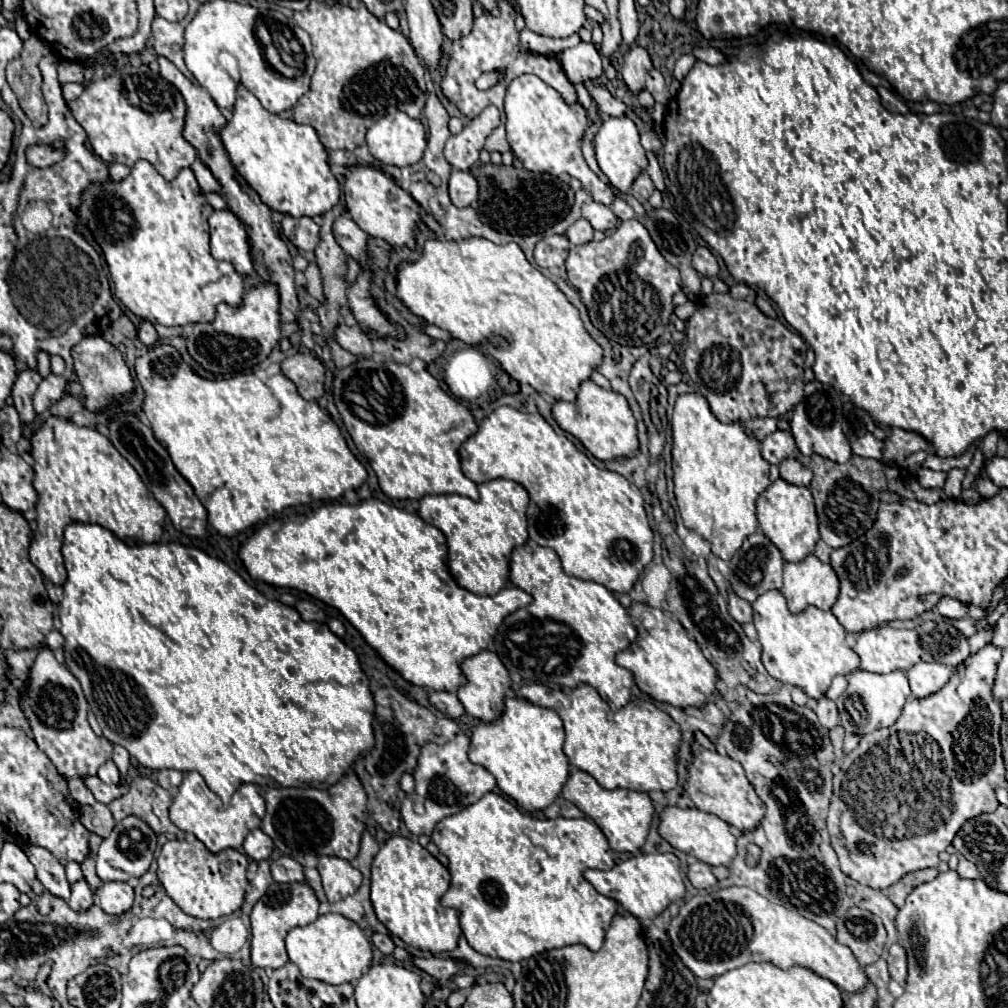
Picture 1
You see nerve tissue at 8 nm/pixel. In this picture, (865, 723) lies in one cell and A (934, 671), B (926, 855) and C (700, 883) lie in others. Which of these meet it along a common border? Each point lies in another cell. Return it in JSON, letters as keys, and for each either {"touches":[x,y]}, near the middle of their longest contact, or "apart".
{"A":{"touches":[908,683]},"B":{"touches":[893,723]},"C":"apart"}

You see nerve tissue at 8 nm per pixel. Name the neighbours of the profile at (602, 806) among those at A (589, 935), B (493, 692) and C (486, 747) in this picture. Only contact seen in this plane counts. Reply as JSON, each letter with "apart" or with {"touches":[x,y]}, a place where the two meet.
{"A":{"touches":[602,833]},"B":"apart","C":{"touches":[565,781]}}

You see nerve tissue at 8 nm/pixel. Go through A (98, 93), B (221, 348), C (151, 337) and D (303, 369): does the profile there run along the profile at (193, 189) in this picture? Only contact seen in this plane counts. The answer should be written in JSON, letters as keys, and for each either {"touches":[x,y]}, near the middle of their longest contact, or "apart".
{"A":{"touches":[158,170]},"B":{"touches":[217,305]},"C":{"touches":[148,321]},"D":"apart"}

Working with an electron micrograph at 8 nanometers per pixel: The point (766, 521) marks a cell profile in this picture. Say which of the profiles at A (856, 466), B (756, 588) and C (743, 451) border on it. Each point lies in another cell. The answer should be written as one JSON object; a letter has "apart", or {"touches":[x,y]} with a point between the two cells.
{"A":{"touches":[815,511]},"B":{"touches":[772,543]},"C":{"touches":[755,505]}}

